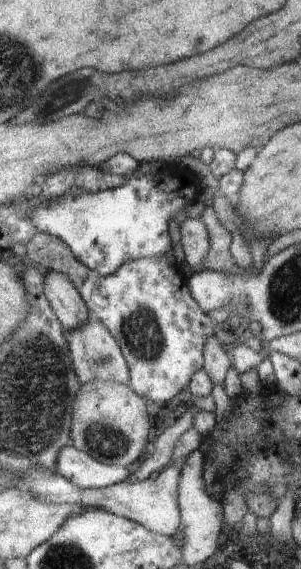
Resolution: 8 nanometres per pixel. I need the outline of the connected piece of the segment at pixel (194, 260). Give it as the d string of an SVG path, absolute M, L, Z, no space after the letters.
M187 217L181 223L181 243L185 254L185 261L192 271L204 268L208 250L210 250L210 238L208 228L200 220L200 217Z

